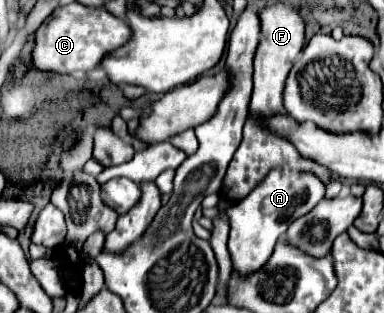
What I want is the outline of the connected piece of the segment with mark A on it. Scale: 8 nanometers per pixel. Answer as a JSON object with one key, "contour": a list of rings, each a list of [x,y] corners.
{"contour":[[[271,170],[243,202],[237,202],[227,210],[229,222],[231,222],[231,234],[229,234],[229,252],[233,260],[233,270],[237,270],[241,276],[251,274],[253,270],[259,270],[269,256],[273,254],[273,246],[281,234],[287,232],[287,226],[311,212],[315,204],[325,196],[325,184],[311,172],[303,170]]]}

